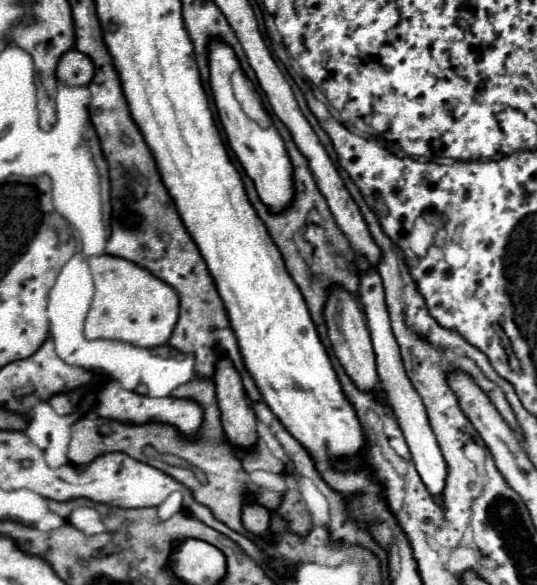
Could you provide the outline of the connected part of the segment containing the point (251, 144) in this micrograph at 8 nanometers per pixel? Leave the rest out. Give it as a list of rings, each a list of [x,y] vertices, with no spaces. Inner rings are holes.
[[[211,40],[211,44],[209,44],[211,88],[213,88],[215,106],[219,110],[219,120],[223,124],[227,142],[229,142],[231,150],[235,152],[237,160],[241,162],[241,166],[245,168],[247,176],[253,180],[261,202],[265,206],[269,206],[269,210],[273,210],[273,214],[281,214],[281,210],[285,210],[285,206],[289,206],[289,202],[293,202],[293,194],[295,194],[295,190],[293,190],[293,166],[291,166],[285,144],[283,144],[279,132],[275,130],[275,126],[261,130],[257,126],[257,122],[247,118],[247,114],[241,110],[239,102],[235,100],[233,88],[231,88],[231,74],[239,68],[241,66],[239,66],[235,52],[227,44],[223,44],[219,40]]]

